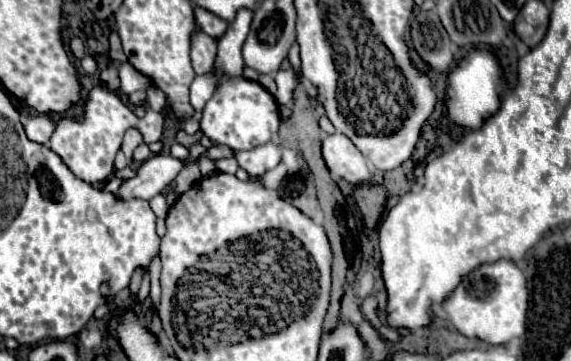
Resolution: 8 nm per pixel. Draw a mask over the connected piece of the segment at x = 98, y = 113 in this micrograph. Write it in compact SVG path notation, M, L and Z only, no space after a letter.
M95 87L87 97L83 123L77 123L75 119L61 119L47 147L63 159L63 163L71 169L71 173L75 173L75 177L101 187L115 169L113 159L121 147L123 133L131 127L145 131L149 129L149 125L151 121L147 121L145 117L139 119L133 109L129 109L115 93L107 91L105 87Z

